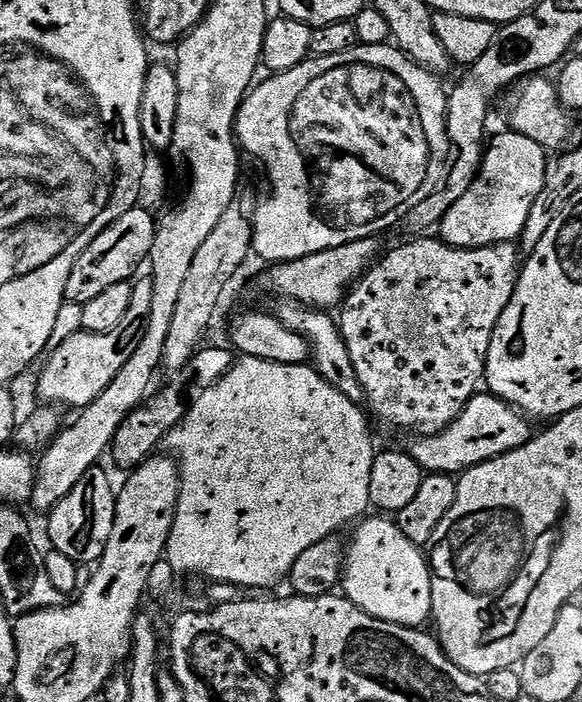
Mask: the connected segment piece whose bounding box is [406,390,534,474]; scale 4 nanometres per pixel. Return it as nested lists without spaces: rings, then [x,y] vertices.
[[[480,390],[468,399],[468,404],[458,414],[458,418],[450,422],[450,426],[433,436],[415,437],[411,441],[413,444],[407,445],[406,451],[414,458],[414,462],[418,462],[418,466],[424,468],[425,473],[460,474],[529,444],[534,435],[531,423],[533,421],[525,413],[513,408],[502,398],[487,390]]]

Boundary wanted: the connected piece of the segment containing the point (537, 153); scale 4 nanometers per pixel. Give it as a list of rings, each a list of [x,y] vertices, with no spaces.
[[[505,130],[493,140],[491,137],[475,182],[440,219],[439,239],[455,248],[485,248],[515,241],[526,226],[534,198],[542,194],[549,163],[549,153],[534,138],[526,138],[526,134]]]

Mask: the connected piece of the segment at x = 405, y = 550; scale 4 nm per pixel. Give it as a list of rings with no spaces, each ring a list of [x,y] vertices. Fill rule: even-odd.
[[[369,515],[361,519],[355,528],[356,533],[352,541],[347,541],[344,553],[343,595],[354,602],[354,606],[382,622],[401,624],[403,628],[420,628],[429,623],[432,614],[432,570],[428,567],[425,553],[410,542],[406,534],[402,534],[395,519],[387,515]]]

